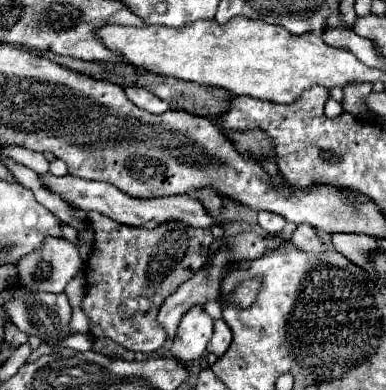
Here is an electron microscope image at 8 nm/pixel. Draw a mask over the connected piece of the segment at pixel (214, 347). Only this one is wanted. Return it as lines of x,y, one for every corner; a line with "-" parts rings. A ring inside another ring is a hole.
219,319
219,321
215,321
213,337
211,337
209,345
207,345
207,351
221,357
227,351
229,345
231,345
231,329
227,327
227,323
223,319

